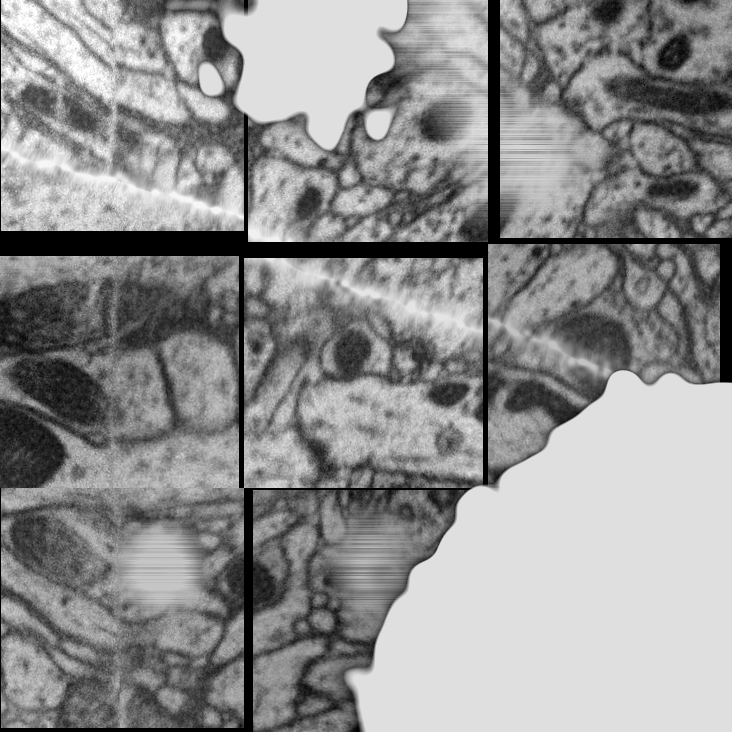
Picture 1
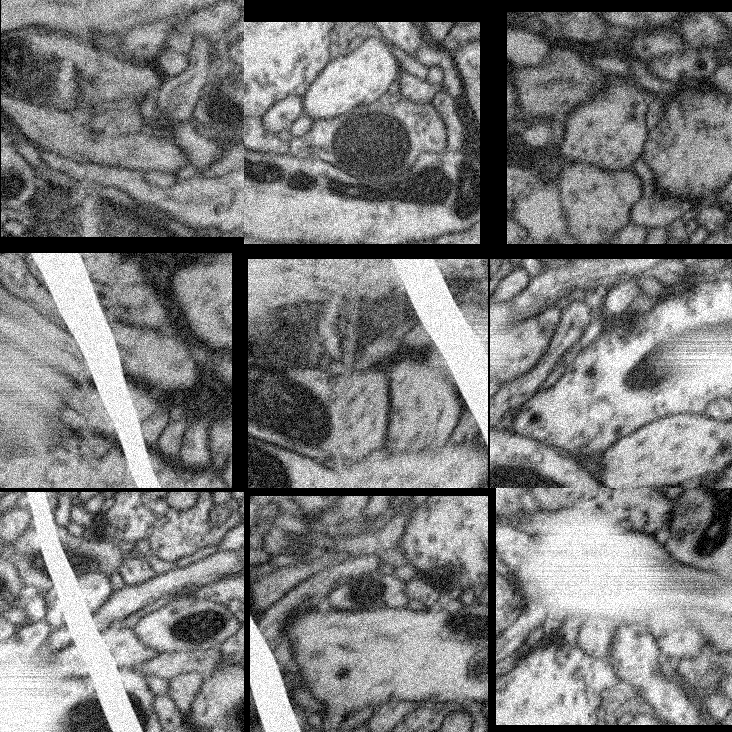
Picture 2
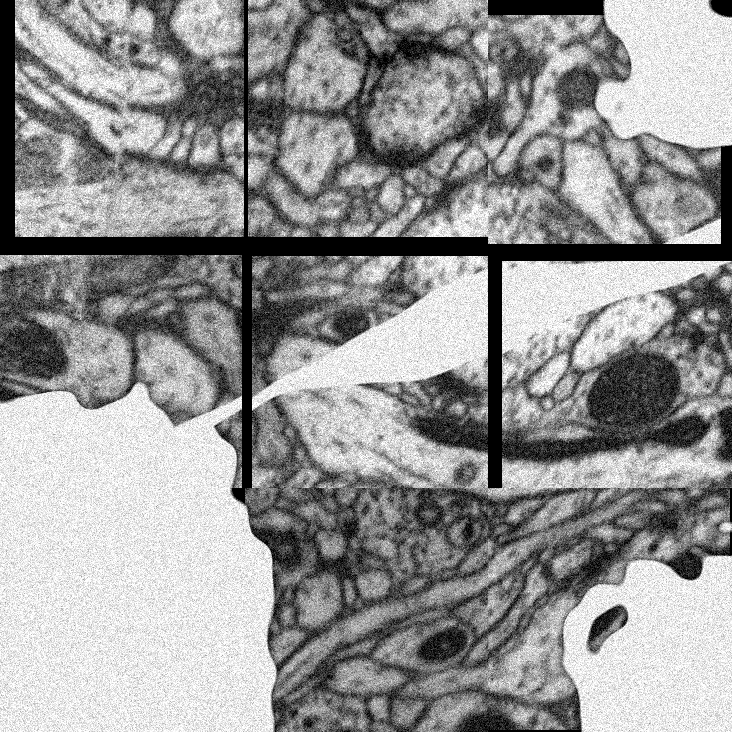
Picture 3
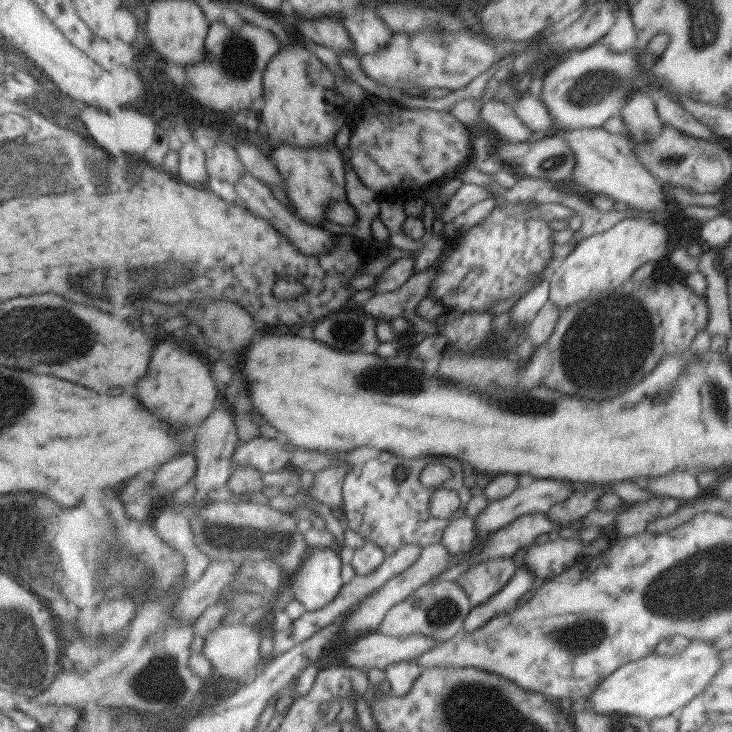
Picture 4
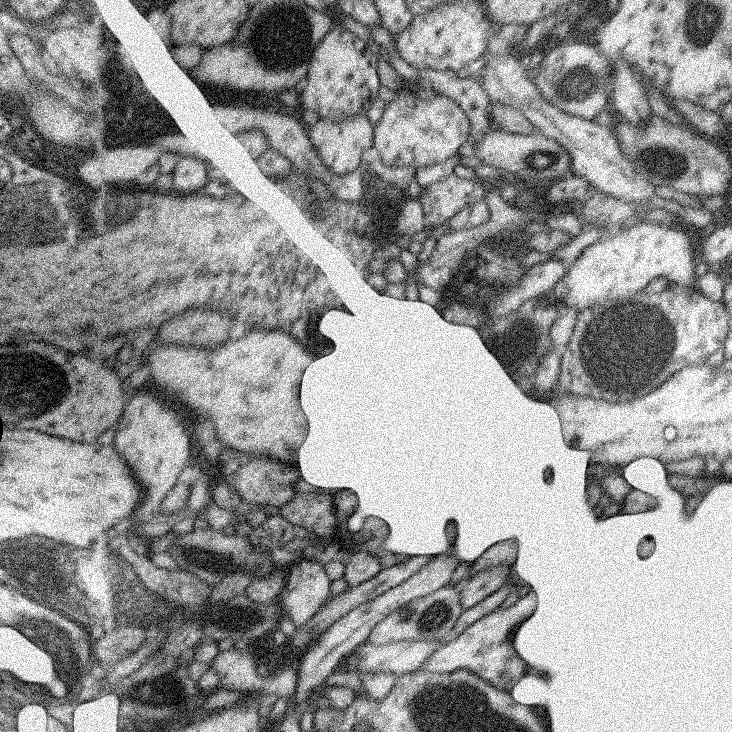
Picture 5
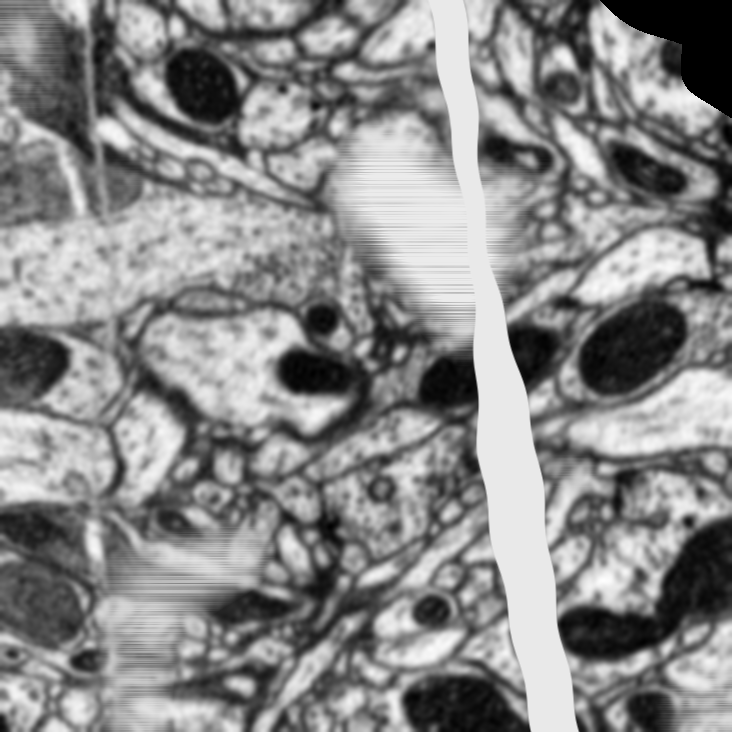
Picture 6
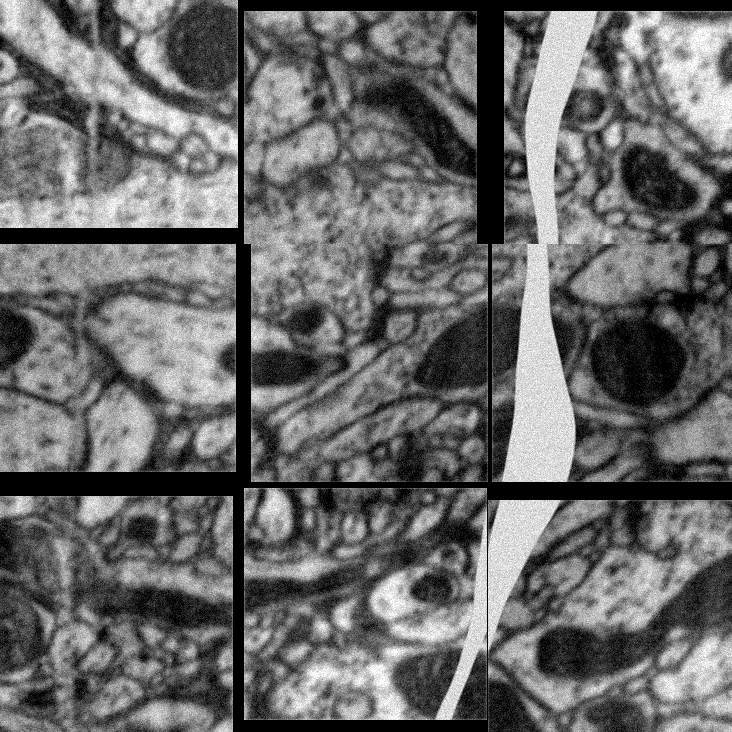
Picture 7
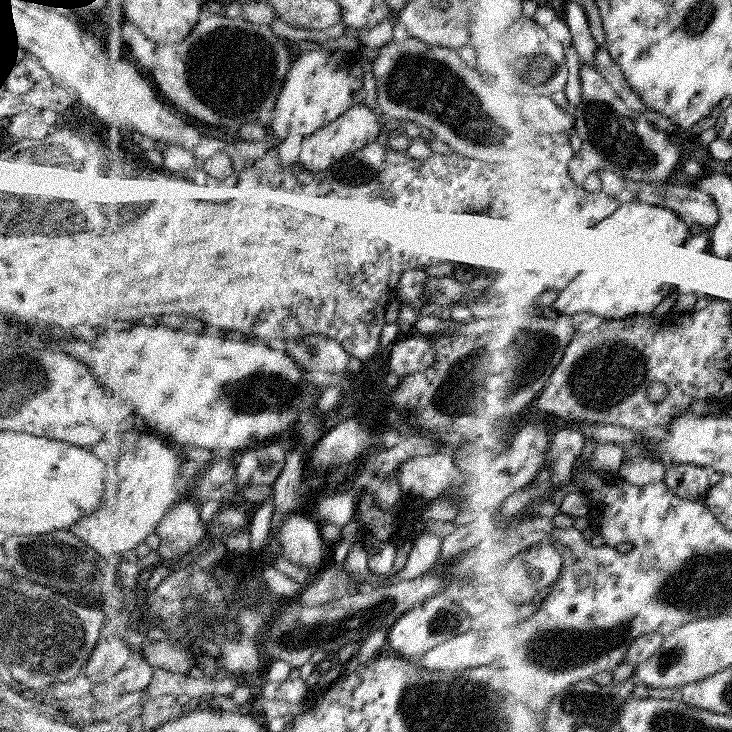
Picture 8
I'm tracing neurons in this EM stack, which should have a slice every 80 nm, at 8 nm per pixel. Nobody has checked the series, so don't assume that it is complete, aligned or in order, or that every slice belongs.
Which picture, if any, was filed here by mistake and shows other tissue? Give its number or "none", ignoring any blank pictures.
none

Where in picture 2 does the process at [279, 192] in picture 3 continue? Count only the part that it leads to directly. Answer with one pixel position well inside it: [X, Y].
[631, 239]

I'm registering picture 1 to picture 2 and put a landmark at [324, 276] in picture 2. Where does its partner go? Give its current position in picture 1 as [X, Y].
[88, 260]

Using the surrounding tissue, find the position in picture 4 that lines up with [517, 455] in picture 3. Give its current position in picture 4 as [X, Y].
[486, 402]

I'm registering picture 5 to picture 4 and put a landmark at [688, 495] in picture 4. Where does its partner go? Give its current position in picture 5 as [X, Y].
[702, 477]

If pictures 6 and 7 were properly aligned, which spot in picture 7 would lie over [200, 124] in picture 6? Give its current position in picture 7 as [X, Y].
[208, 89]

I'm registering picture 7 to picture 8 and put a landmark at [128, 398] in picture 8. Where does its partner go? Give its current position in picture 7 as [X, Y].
[96, 358]

